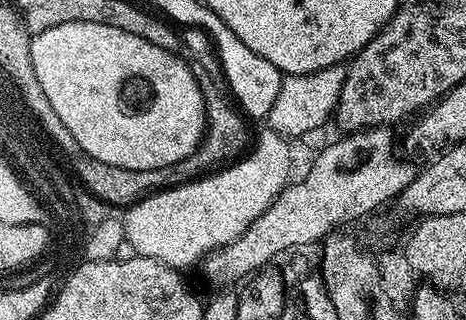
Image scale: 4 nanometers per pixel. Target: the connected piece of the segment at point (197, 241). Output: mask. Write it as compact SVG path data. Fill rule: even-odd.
M262 128L258 143L255 141L249 153L229 168L140 200L122 218L126 246L134 249L131 251L137 257L160 260L165 266L197 267L213 250L232 244L277 200L292 178L290 146L282 135Z

